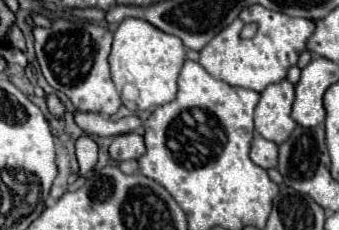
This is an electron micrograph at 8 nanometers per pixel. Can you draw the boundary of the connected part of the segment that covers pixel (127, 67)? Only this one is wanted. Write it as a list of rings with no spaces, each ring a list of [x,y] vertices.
[[[125,18],[113,34],[113,48],[109,54],[111,76],[129,110],[153,110],[167,104],[177,94],[177,76],[185,62],[183,42],[141,18]]]

